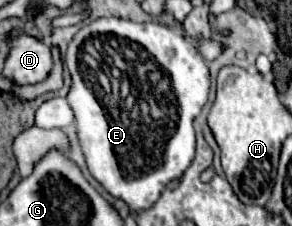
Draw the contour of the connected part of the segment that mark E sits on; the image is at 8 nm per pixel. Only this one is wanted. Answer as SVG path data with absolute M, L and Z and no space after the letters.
M97 18L79 28L67 46L65 64L71 74L67 102L75 112L77 136L89 172L133 210L151 208L167 182L179 180L195 158L193 120L209 94L209 68L199 50L173 28L123 18Z

